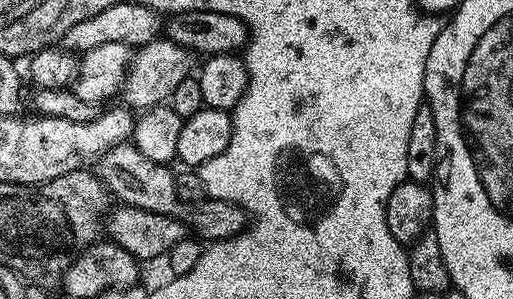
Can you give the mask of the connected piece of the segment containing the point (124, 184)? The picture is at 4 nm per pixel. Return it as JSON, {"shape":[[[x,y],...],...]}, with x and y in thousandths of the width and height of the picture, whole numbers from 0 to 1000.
{"shape":[[[259,482],[218,495],[187,545],[191,592],[232,679],[306,716],[329,716],[335,729],[361,732],[366,689],[343,642],[341,572],[331,565],[329,552],[288,535],[288,522],[281,522],[281,508],[273,508]]]}

